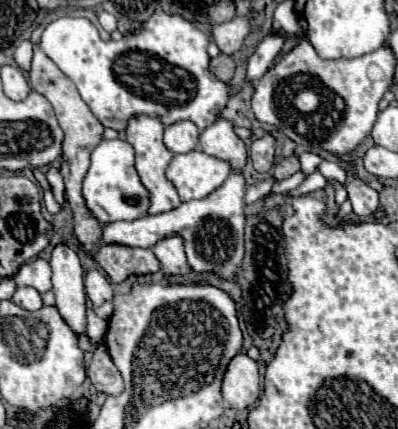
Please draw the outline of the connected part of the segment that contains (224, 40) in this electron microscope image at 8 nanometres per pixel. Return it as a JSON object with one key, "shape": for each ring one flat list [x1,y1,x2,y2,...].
{"shape":[[236,16,230,22,212,26,212,40,218,44,222,54,234,54,242,48,248,32,250,32,250,20,246,16]]}

